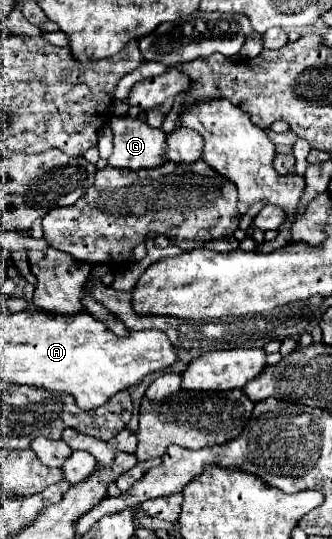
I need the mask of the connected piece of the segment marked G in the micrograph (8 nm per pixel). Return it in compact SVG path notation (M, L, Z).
M113 119L113 153L107 159L111 167L117 169L151 169L165 163L161 159L161 147L165 147L165 133L161 129L153 129L139 119Z

